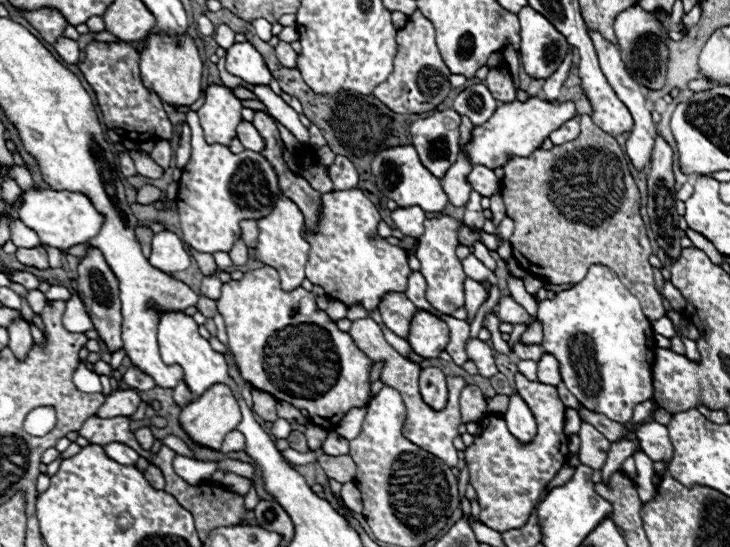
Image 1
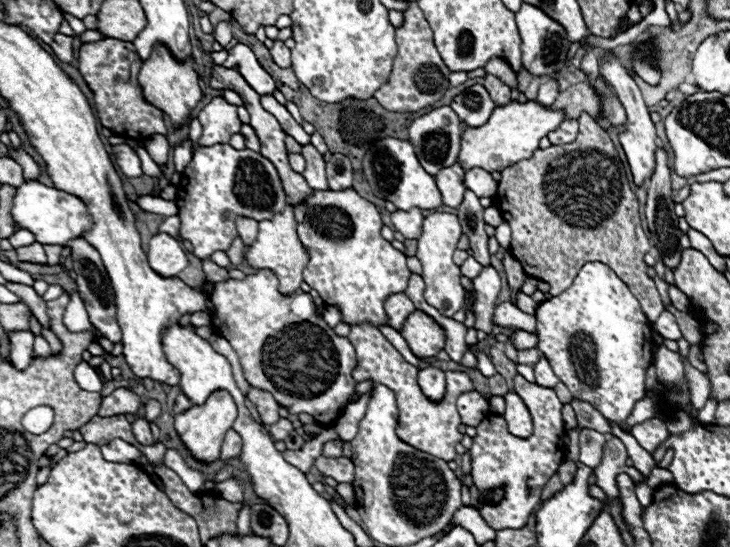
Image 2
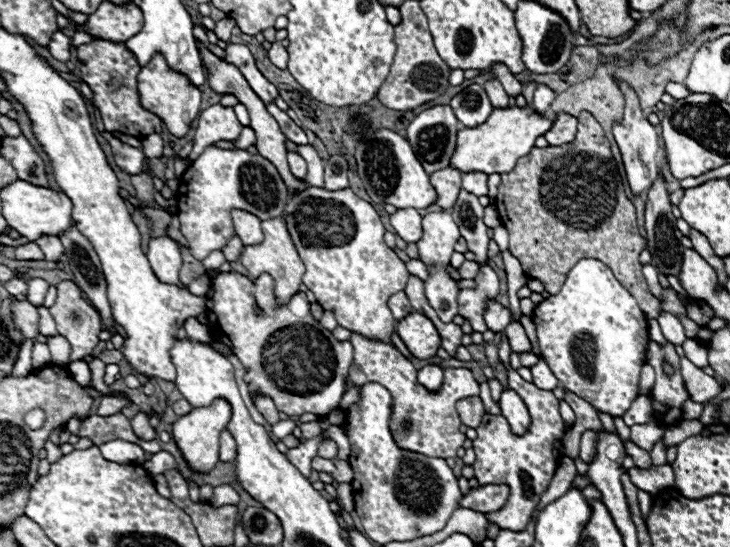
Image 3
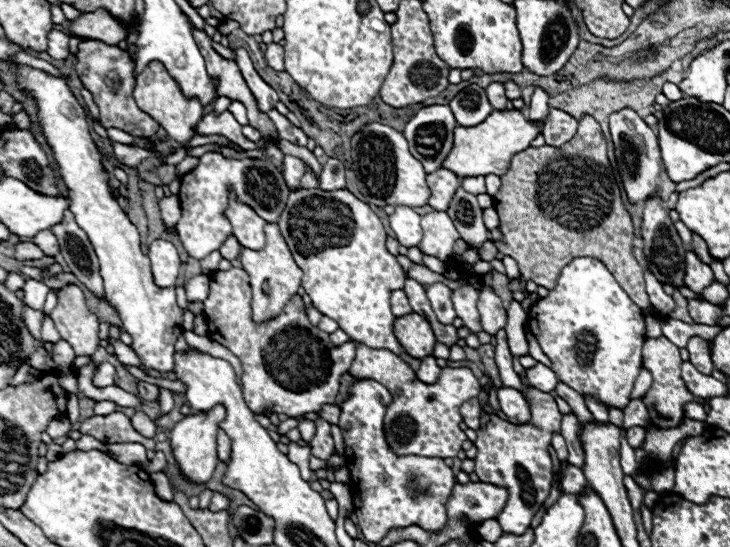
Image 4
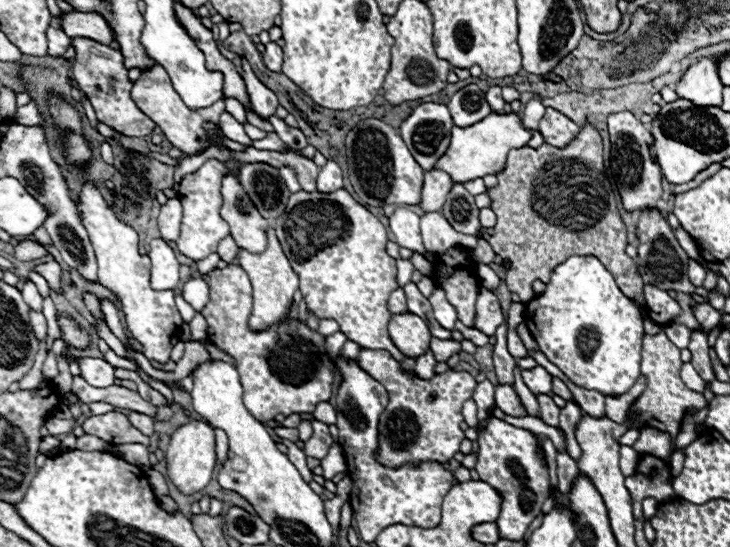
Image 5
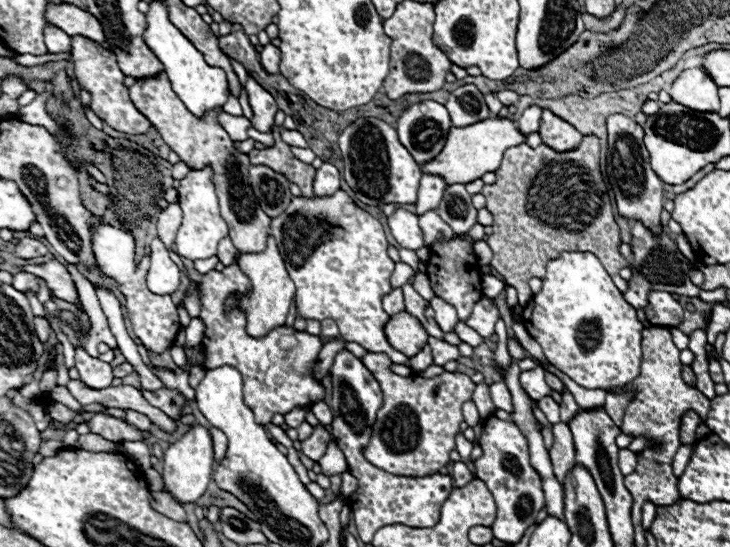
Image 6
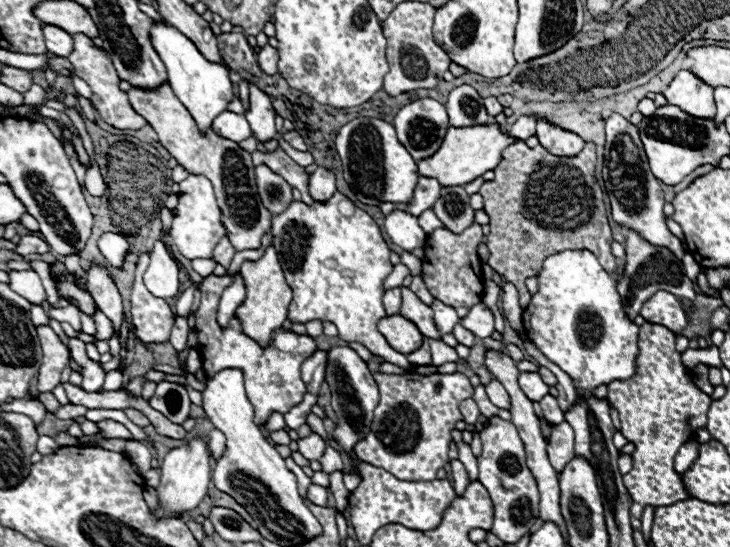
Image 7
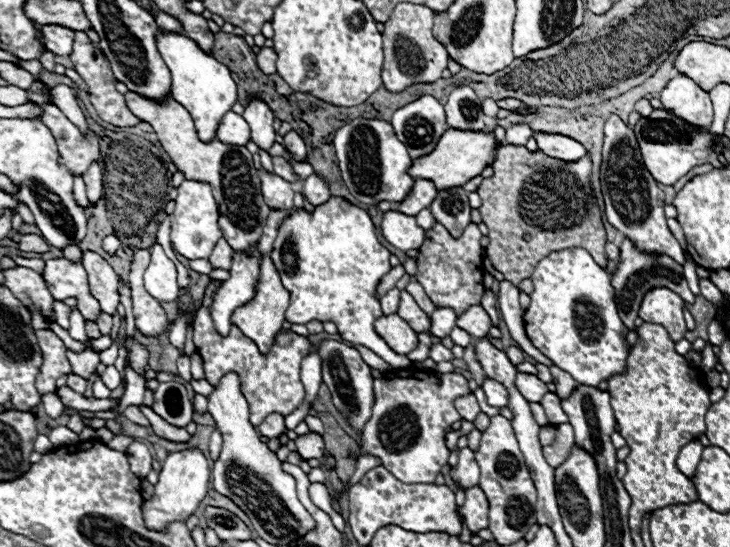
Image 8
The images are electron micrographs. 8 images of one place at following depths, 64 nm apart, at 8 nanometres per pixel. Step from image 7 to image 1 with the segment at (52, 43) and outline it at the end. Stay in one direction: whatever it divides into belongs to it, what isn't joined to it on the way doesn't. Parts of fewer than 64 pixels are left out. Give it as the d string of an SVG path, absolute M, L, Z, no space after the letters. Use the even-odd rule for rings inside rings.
M60 38L56 44L54 44L54 50L62 56L62 60L66 60L68 64L78 64L80 60L80 48L78 48L78 42L76 40L70 40L70 38Z

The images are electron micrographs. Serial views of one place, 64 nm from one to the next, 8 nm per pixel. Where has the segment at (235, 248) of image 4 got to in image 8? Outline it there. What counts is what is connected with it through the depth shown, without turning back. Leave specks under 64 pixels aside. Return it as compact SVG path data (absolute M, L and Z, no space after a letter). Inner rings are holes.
M220 238L220 242L214 246L214 252L212 252L212 256L208 260L210 260L212 268L230 270L230 266L232 266L232 254L234 254L234 250L226 242L226 238Z

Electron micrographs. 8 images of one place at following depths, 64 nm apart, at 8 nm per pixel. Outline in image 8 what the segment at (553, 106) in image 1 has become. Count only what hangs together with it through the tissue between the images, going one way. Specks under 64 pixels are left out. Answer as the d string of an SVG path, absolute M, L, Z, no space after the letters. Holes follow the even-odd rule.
M450 128L442 134L436 150L432 154L426 154L424 158L418 158L410 166L412 178L424 178L432 180L438 190L446 190L452 186L464 186L474 176L480 176L486 166L492 166L496 160L500 144L494 138L494 132L482 132L482 130L456 130Z

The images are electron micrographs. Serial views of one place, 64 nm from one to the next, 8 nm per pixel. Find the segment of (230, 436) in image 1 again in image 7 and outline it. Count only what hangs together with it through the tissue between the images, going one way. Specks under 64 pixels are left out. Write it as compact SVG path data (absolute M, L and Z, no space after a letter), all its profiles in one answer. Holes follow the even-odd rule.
M214 428L214 430L210 432L210 436L208 436L208 446L210 446L210 454L212 454L214 460L218 460L218 458L224 454L224 450L226 450L226 438L224 438L224 434L222 434L218 428Z

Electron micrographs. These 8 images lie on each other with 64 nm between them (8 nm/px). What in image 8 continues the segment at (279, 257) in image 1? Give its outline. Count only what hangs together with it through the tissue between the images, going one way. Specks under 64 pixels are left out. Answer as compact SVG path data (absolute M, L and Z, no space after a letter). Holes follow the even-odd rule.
M264 254L264 258L260 260L260 276L258 276L258 284L256 284L256 294L250 302L246 302L244 306L236 308L232 314L232 324L236 324L244 336L252 338L252 342L256 342L258 350L262 354L266 354L270 350L270 346L274 344L276 334L282 330L284 324L284 312L288 308L290 302L290 292L284 288L280 274L270 258L270 254Z

